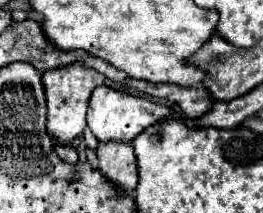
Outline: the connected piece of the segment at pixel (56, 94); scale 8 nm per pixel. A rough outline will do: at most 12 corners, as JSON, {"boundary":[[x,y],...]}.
{"boundary":[[82,68],[42,74],[46,130],[70,146],[86,128],[90,94],[104,76]]}

